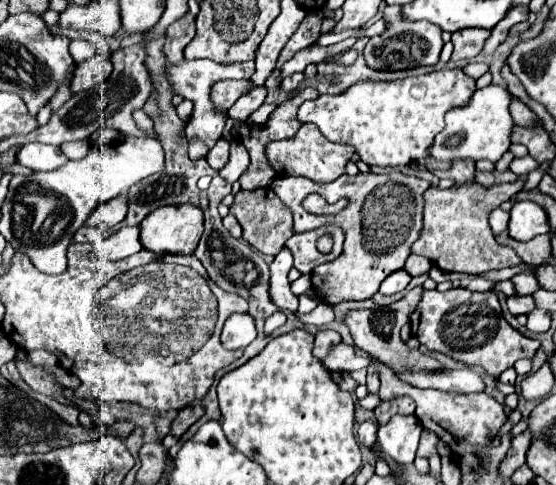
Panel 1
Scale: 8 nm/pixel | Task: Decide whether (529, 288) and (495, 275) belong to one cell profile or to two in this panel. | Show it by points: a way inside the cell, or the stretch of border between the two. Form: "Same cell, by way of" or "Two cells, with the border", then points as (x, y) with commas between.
Two cells, with the border (511, 280), (513, 276), (521, 274), (521, 272), (525, 272), (525, 270), (531, 270), (531, 272), (535, 274)

